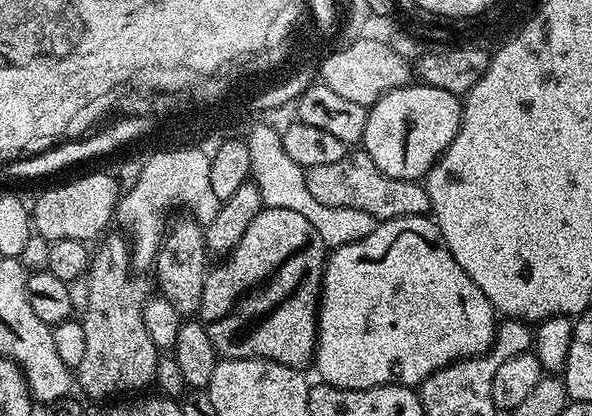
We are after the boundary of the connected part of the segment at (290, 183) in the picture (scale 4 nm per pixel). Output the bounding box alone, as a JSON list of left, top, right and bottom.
[245,123,378,247]

